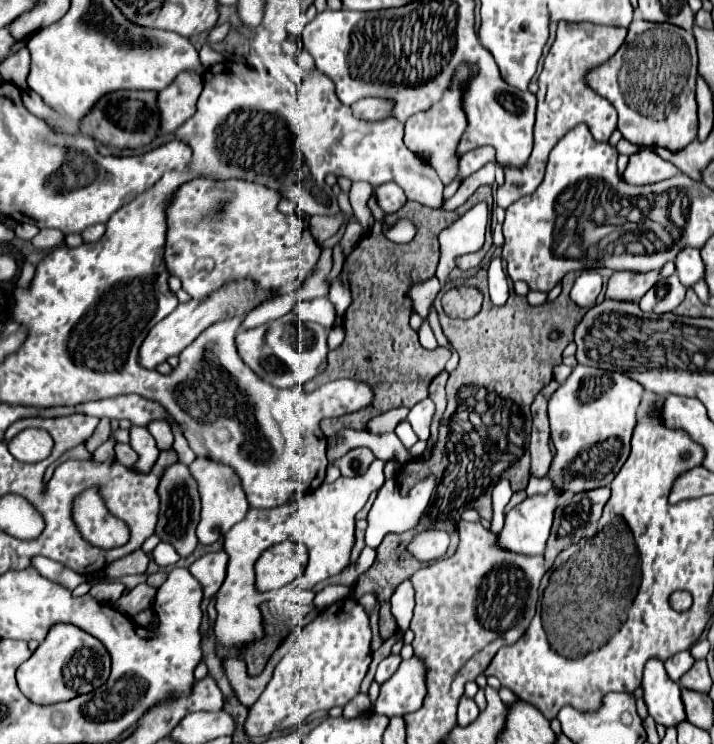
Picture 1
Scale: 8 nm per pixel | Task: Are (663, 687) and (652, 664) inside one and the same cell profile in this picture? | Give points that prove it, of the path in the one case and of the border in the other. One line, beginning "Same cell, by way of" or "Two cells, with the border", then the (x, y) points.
Same cell, by way of (660, 680)

